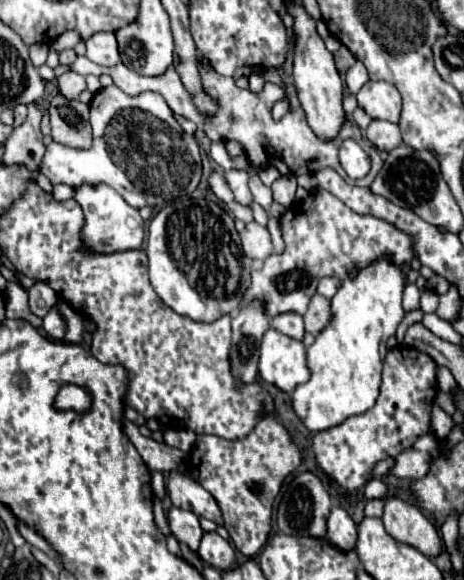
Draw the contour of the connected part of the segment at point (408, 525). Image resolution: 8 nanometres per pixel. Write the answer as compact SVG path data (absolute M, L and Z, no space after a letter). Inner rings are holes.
M392 496L384 500L384 528L398 542L410 544L426 556L436 556L442 550L442 538L436 526L412 504Z

